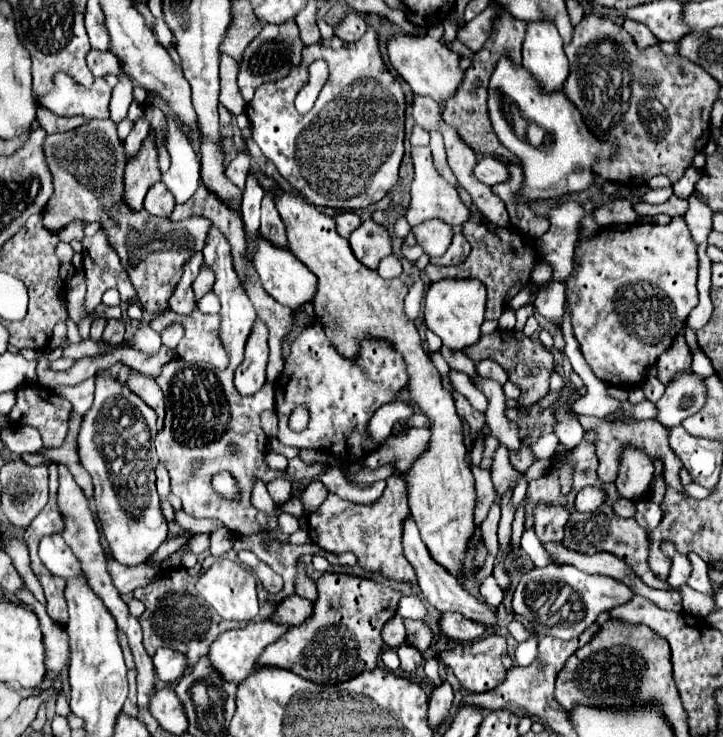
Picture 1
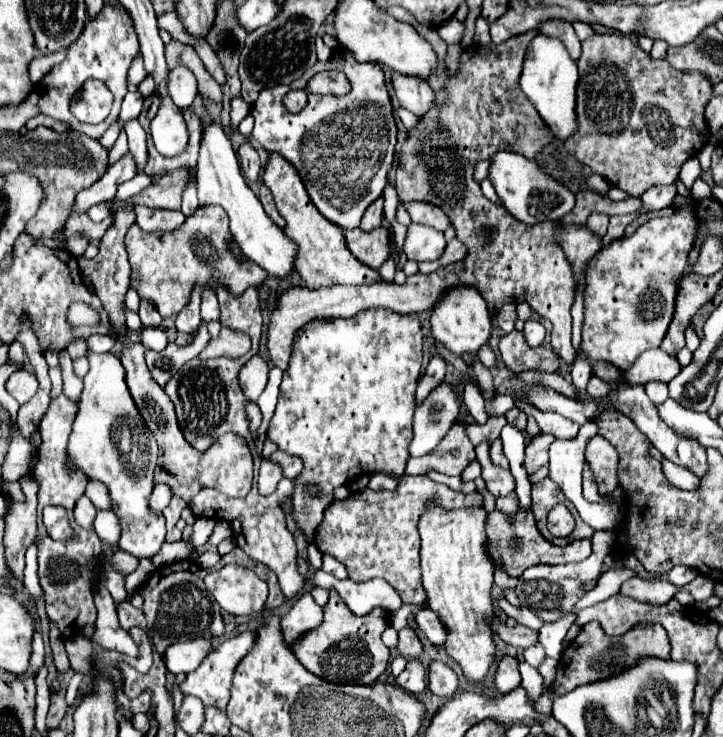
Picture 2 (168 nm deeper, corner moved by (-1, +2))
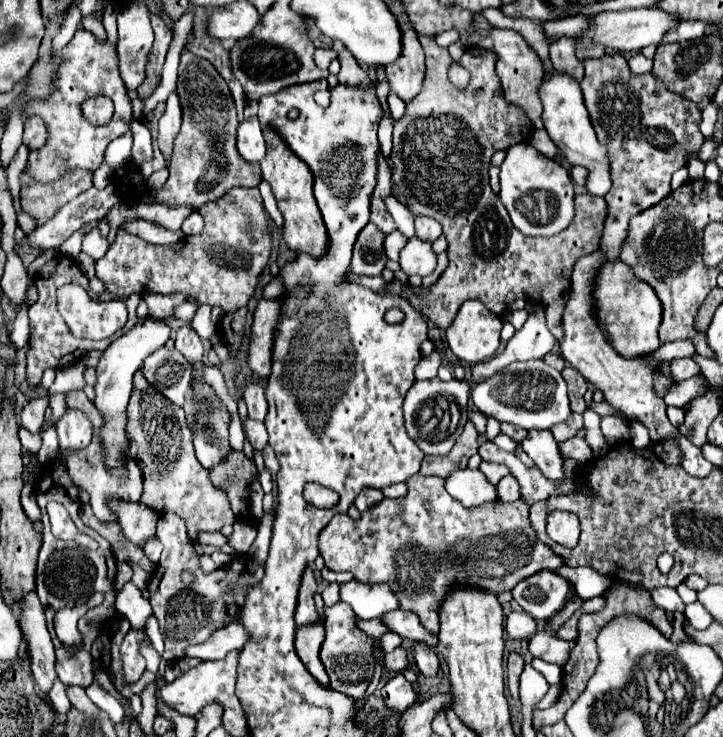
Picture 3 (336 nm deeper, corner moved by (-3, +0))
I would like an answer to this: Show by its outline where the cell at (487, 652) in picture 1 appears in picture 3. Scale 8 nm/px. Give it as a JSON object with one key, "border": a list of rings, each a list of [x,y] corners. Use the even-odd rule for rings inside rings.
{"border":[[[515,652],[509,654],[509,664],[507,664],[507,674],[509,674],[509,692],[517,700],[517,690],[519,690],[519,676],[523,672],[523,658]]]}

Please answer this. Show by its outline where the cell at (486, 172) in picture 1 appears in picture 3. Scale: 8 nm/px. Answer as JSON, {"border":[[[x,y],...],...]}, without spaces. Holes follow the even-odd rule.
{"border":[[[515,144],[507,150],[507,156],[501,164],[499,180],[501,180],[499,198],[507,208],[515,228],[525,236],[553,236],[571,224],[575,206],[571,176],[557,160],[543,156],[531,144]],[[525,194],[527,194],[527,214],[517,210],[517,202]]]}

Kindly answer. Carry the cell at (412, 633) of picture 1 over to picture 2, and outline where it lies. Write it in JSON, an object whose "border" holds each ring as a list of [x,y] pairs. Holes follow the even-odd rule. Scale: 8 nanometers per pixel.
{"border":[[[403,628],[399,632],[399,644],[397,644],[397,650],[401,656],[405,656],[407,660],[413,660],[413,658],[419,658],[421,656],[421,642],[417,638],[417,634],[411,630],[411,628]]]}

